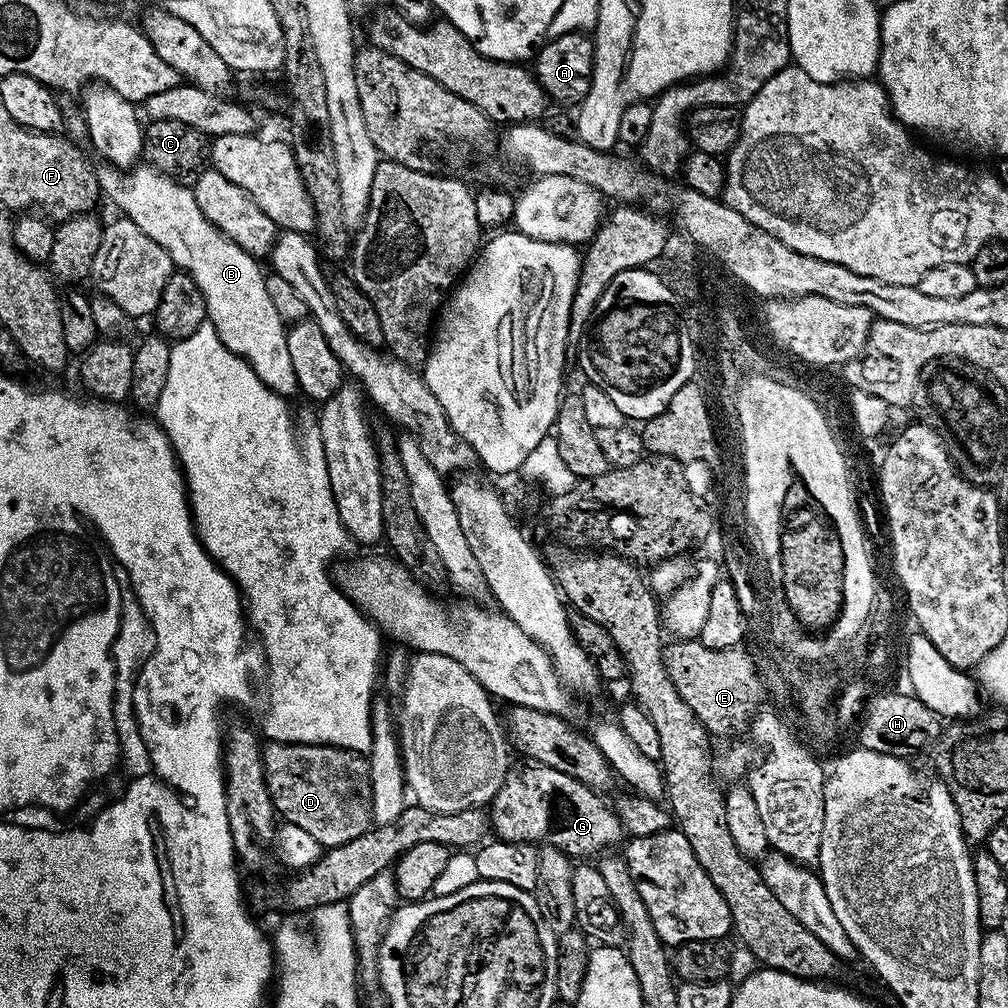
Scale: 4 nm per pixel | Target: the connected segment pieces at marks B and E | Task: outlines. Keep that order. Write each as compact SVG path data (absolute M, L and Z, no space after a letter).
M106 164L97 169L99 186L103 195L113 200L121 208L123 215L142 230L142 234L154 238L166 254L170 254L173 265L179 271L190 274L194 282L198 282L198 290L202 290L202 298L206 302L208 320L214 326L218 338L234 354L238 354L262 378L264 385L274 390L278 395L292 398L297 395L298 389L294 378L294 365L290 363L290 346L286 325L282 318L278 318L278 310L270 303L270 294L266 291L264 281L265 269L260 269L261 261L251 256L242 246L235 244L226 234L222 234L208 221L206 214L198 210L198 202L194 198L191 187L188 184L179 184L170 176L164 176L151 166L133 167L124 171Z
M677 639L666 648L666 663L674 690L694 710L709 737L740 736L749 731L752 717L761 707L762 689L755 662L744 646L711 648L697 639Z

